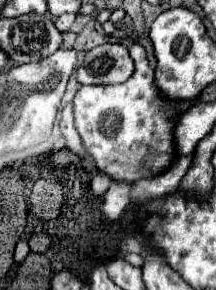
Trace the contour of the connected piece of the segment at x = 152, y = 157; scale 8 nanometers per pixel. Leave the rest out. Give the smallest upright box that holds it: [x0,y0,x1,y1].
[75,43,191,183]

